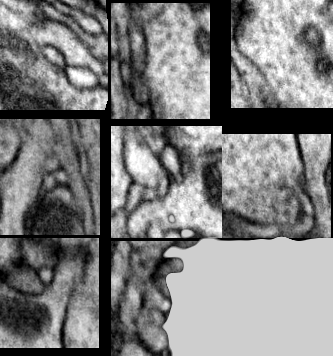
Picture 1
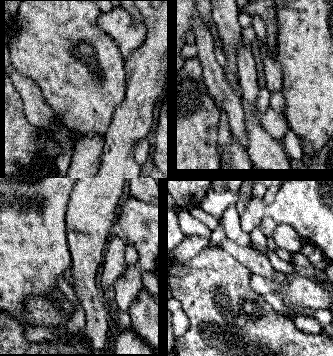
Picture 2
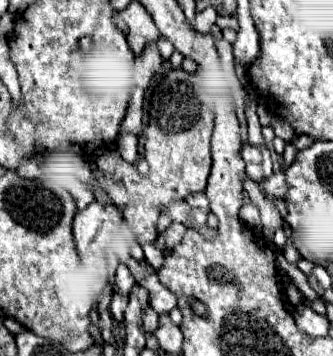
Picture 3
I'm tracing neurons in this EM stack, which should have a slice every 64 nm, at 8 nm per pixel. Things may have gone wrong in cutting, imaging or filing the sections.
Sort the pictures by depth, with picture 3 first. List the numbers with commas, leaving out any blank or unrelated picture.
3, 1, 2

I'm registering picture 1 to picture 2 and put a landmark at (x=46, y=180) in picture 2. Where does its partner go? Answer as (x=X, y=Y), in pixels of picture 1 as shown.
(x=43, y=292)

